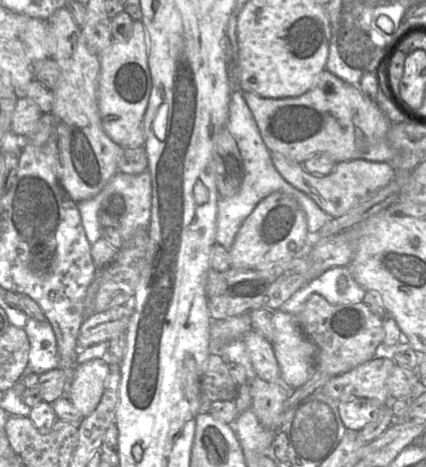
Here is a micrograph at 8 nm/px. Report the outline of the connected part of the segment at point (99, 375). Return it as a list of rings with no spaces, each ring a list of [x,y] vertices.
[[[104,359],[77,363],[67,393],[63,396],[67,397],[83,417],[90,415],[99,404],[108,373],[109,363]]]

